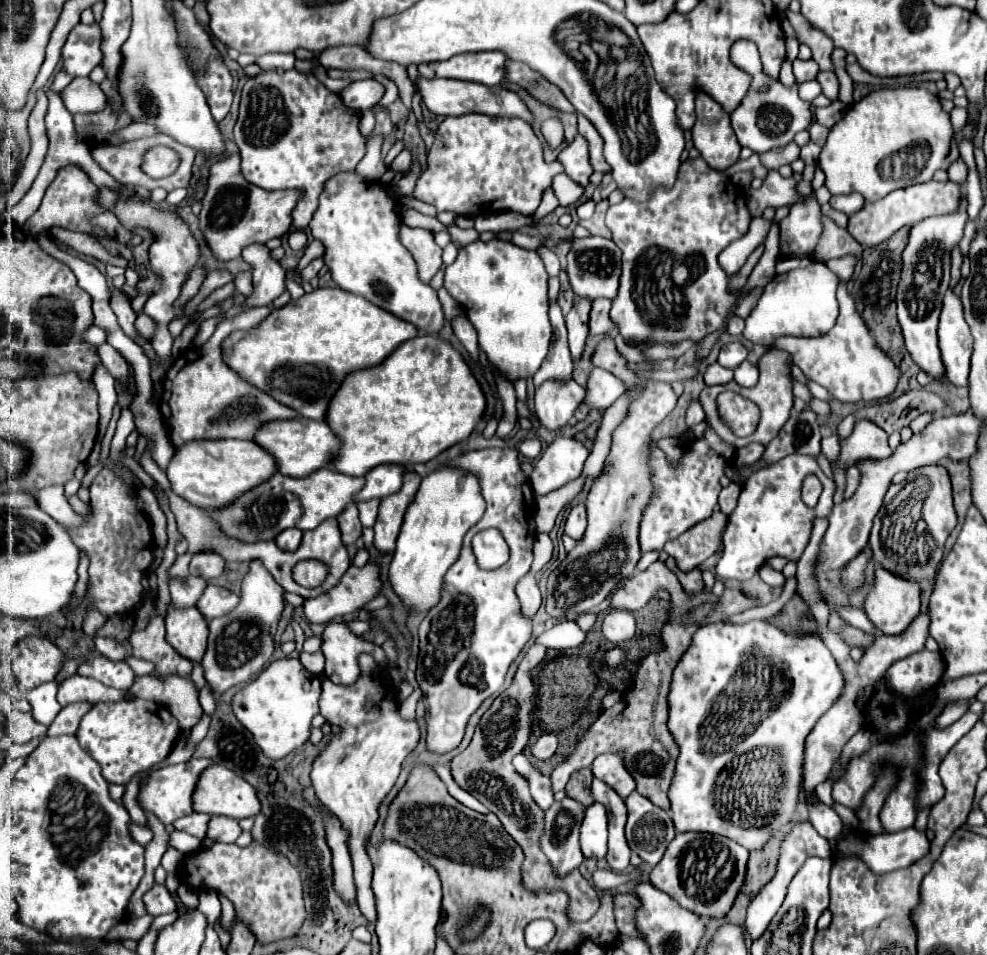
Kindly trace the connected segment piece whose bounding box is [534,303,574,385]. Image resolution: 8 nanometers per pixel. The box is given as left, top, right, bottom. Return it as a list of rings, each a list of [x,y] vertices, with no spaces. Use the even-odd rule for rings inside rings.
[[[558,303],[550,305],[550,321],[552,321],[552,341],[546,361],[540,365],[538,373],[534,375],[534,385],[542,385],[544,381],[570,381],[572,379],[572,361],[570,349],[566,341],[566,325],[560,313]]]

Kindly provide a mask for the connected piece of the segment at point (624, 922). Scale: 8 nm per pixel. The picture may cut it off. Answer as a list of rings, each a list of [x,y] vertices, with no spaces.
[[[629,893],[616,894],[614,903],[616,903],[616,925],[620,933],[642,939],[642,933],[638,933],[638,927],[636,927],[636,913],[640,909],[638,898]]]

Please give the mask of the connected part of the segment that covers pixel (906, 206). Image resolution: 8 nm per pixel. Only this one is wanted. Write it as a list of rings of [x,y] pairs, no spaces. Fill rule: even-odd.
[[[926,181],[926,183],[918,183],[918,185],[910,185],[904,189],[898,189],[890,195],[886,195],[880,201],[874,203],[866,203],[858,213],[854,213],[848,221],[848,233],[862,245],[870,247],[870,245],[878,245],[882,241],[886,241],[894,231],[898,231],[900,227],[910,227],[926,217],[932,215],[948,215],[948,213],[956,213],[960,209],[960,199],[964,197],[962,193],[962,185],[954,183],[954,181]]]

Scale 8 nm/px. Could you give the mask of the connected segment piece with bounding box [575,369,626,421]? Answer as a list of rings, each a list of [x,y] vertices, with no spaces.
[[[594,369],[588,379],[588,397],[575,413],[578,421],[585,419],[592,409],[609,408],[626,391],[624,383],[604,369]]]

